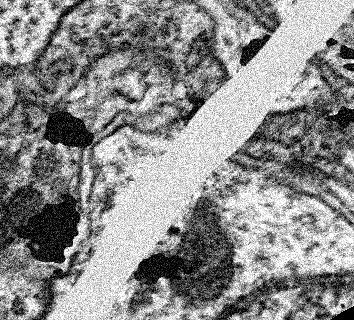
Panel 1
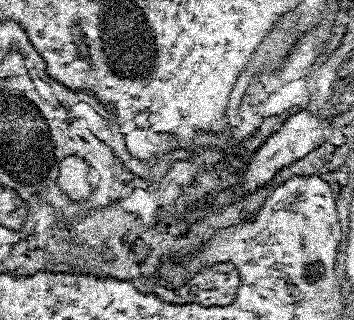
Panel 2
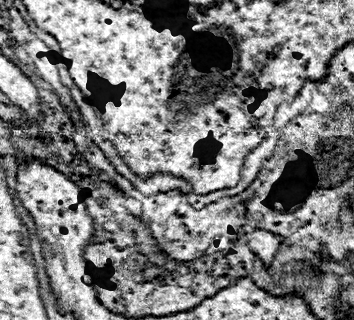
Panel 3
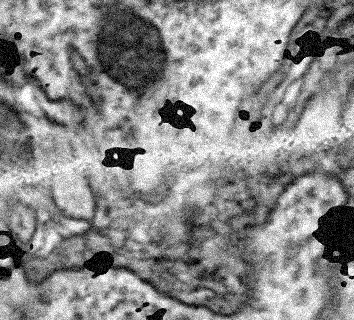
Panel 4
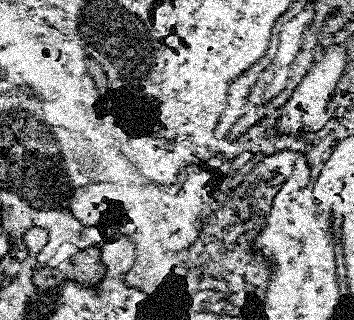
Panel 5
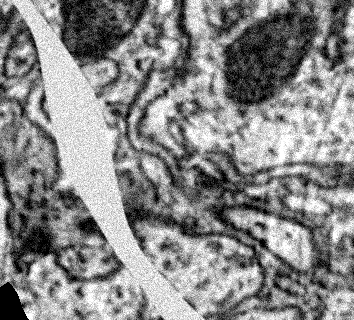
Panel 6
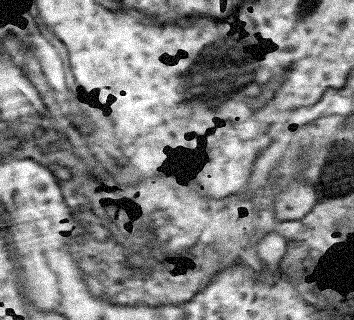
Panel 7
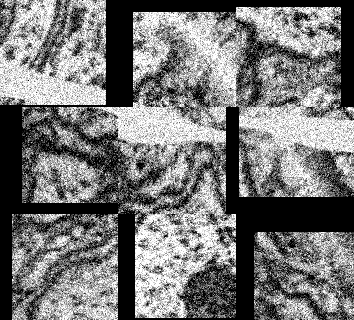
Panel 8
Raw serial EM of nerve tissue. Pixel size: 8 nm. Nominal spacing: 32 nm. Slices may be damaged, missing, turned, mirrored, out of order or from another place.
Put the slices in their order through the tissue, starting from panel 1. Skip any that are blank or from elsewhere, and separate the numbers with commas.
1, 3, 7, 5, 4, 8, 6, 2

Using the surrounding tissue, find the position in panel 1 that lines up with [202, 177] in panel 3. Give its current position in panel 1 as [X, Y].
[128, 140]

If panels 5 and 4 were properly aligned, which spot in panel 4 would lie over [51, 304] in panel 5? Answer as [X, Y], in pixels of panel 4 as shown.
[43, 300]

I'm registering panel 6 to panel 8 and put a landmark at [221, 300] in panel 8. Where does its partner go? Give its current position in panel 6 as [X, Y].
[254, 70]

